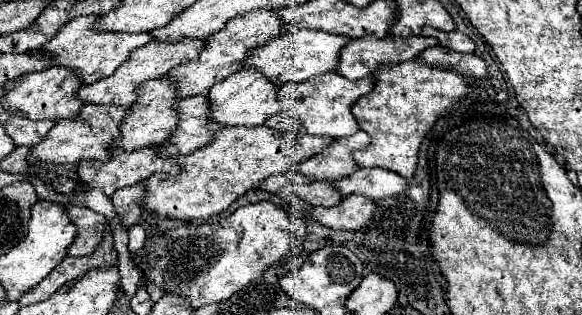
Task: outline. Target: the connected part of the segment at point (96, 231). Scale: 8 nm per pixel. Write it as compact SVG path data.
M71 206L69 214L71 214L73 222L77 224L77 238L69 246L69 256L81 258L81 256L93 254L93 250L97 248L97 244L101 242L101 238L105 236L105 230L107 230L105 216L93 212L89 208L83 208L83 206Z

